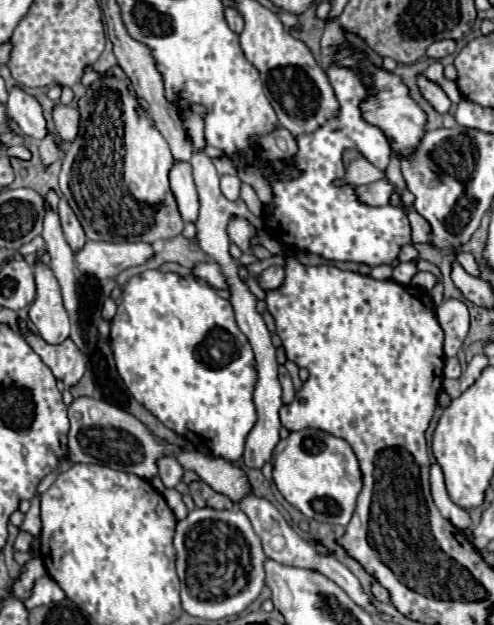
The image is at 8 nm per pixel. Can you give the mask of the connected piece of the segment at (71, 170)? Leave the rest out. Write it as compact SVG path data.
M102 74L78 100L78 112L80 130L62 158L60 190L74 208L88 240L152 244L180 236L184 222L168 180L174 158L150 112L138 104L128 84Z

